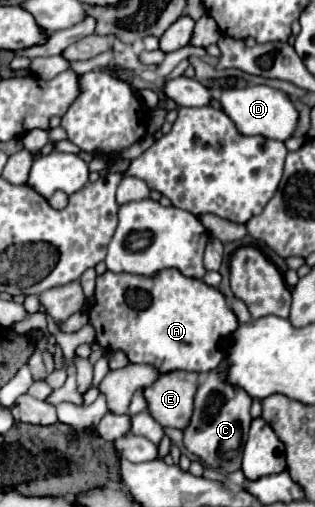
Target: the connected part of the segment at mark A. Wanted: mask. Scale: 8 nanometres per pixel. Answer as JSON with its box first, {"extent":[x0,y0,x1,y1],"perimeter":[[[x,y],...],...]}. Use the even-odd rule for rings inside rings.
{"extent":[90,270,240,372],"perimeter":[[[162,270],[154,278],[136,274],[104,272],[96,278],[96,300],[90,308],[90,324],[96,330],[96,342],[106,350],[122,350],[134,364],[152,364],[160,372],[194,370],[210,372],[226,360],[226,348],[220,344],[230,338],[240,322],[226,304],[224,294],[218,288],[204,284],[198,278],[188,278],[180,270]]]}

